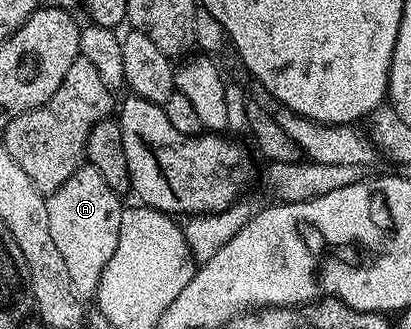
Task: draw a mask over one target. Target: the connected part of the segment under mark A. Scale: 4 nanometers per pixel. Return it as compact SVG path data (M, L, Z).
M89 164L83 165L62 187L47 197L48 227L52 242L67 265L76 296L83 302L96 295L103 268L108 264L119 241L123 201Z

